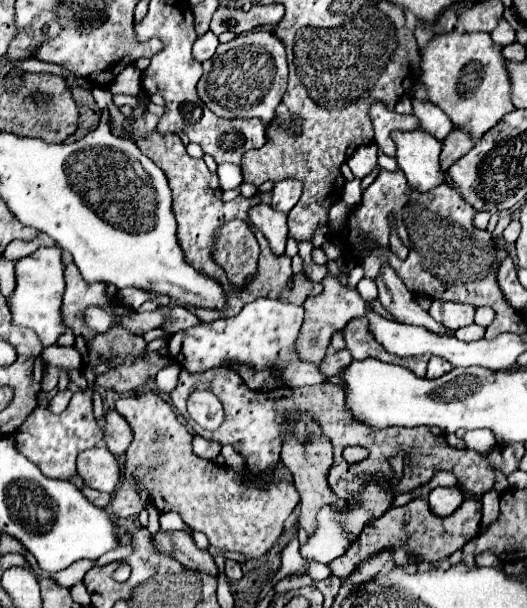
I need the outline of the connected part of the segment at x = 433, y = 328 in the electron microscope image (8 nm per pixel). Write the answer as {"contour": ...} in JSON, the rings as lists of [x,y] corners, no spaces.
{"contour":[[[388,264],[382,266],[380,274],[376,276],[376,284],[378,300],[396,320],[424,326],[430,332],[444,332],[444,328],[440,328],[440,324],[436,324],[436,320],[432,320],[432,316],[418,306],[412,292],[408,292],[404,282],[398,280],[396,272]]]}

